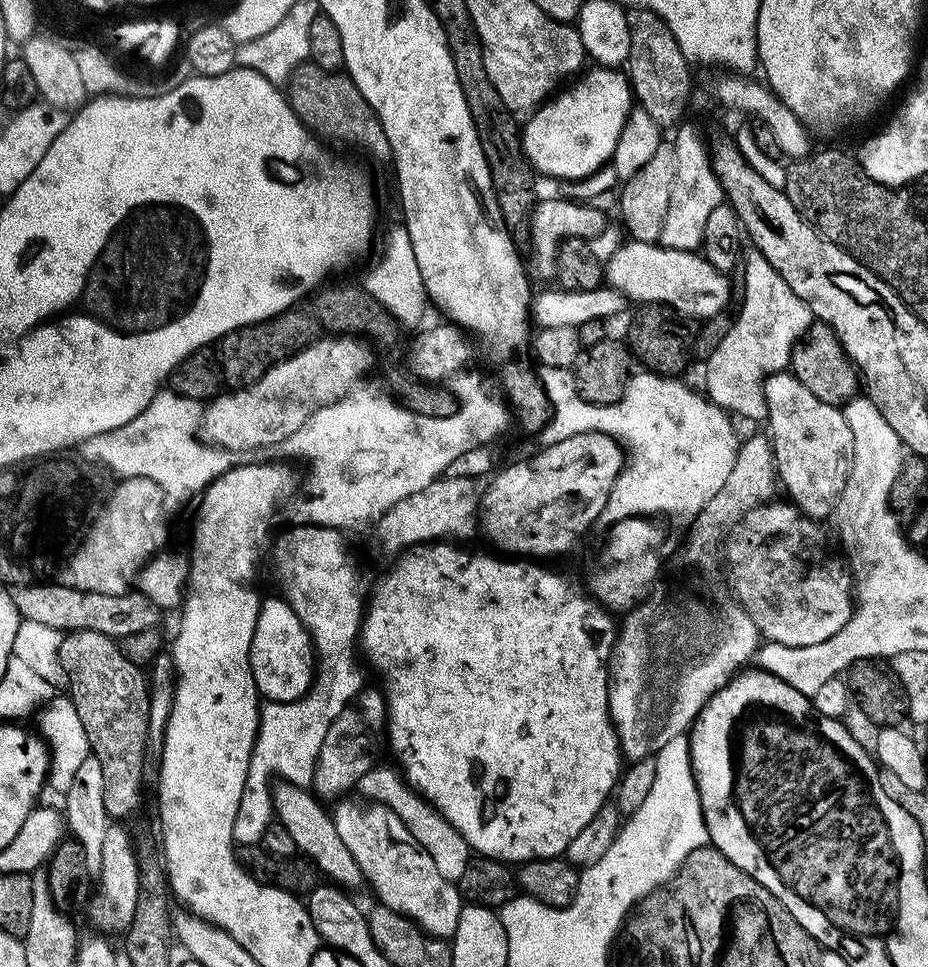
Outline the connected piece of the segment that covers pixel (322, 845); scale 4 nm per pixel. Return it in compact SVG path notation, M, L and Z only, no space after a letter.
M281 783L274 792L274 816L279 824L290 830L294 837L297 853L303 854L311 860L313 865L321 873L324 872L329 881L343 886L345 889L353 890L362 884L362 875L358 862L346 850L342 838L338 838L338 830L334 826L329 809L308 788L300 788L296 784Z

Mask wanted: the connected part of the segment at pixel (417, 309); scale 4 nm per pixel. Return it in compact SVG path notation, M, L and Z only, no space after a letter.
M396 226L388 232L384 240L384 249L380 257L368 268L362 279L362 286L392 315L397 325L419 329L425 323L424 315L430 309L426 299L422 270L418 270L418 258L414 258L414 246L410 242L410 234L402 226Z

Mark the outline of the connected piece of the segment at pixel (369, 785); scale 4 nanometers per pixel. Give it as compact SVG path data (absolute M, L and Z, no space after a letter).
M374 766L366 770L358 785L359 791L369 792L372 795L369 797L377 804L386 804L394 811L406 814L408 829L412 832L416 843L427 850L430 858L434 858L438 870L442 870L442 878L459 882L462 874L466 874L470 863L470 849L467 842L462 838L462 834L458 834L458 830L454 830L452 823L440 813L439 809L432 807L431 803L411 804L413 793L409 785L402 779L401 773L395 767L392 768Z

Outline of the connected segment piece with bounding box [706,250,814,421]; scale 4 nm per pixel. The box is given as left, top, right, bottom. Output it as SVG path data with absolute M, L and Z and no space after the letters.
M755 250L749 253L744 264L744 301L736 320L734 316L731 321L726 338L715 345L706 392L719 408L732 414L737 412L748 420L763 421L768 415L764 381L772 373L783 372L791 365L792 354L805 339L814 317L806 302L786 286L764 255Z

